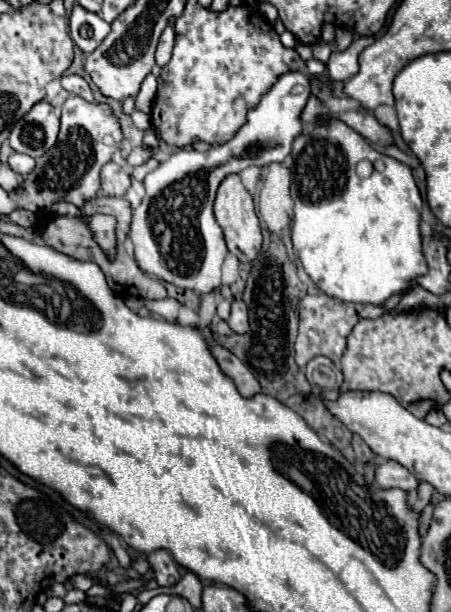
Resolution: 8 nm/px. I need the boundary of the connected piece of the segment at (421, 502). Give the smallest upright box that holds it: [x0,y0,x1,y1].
[409,482,433,514]

